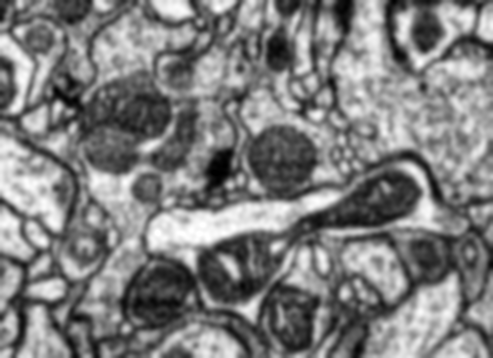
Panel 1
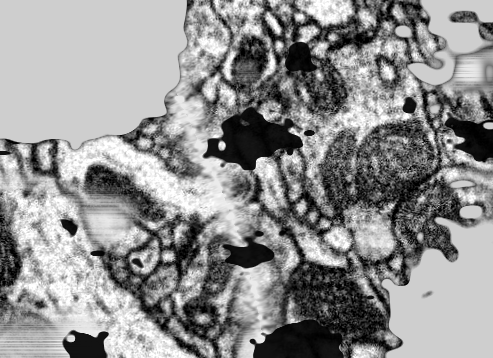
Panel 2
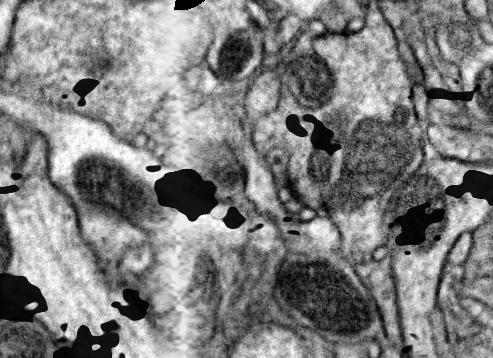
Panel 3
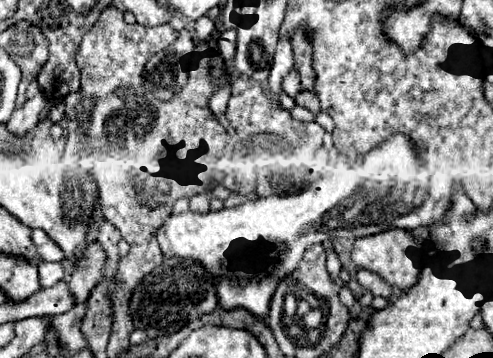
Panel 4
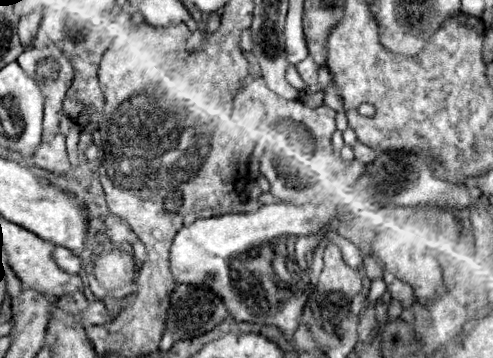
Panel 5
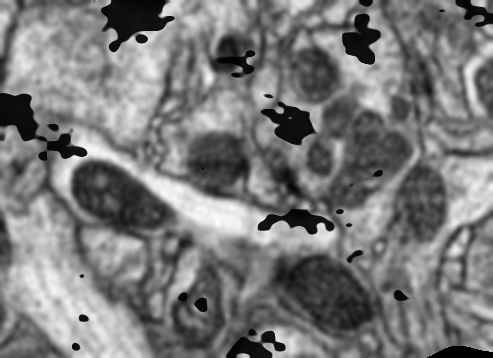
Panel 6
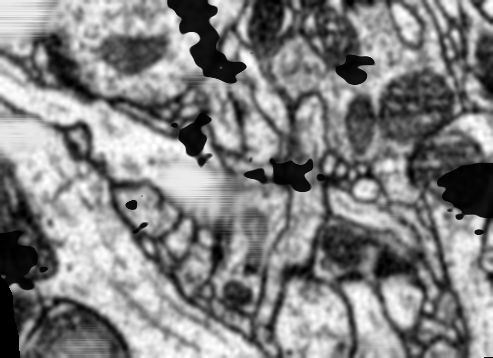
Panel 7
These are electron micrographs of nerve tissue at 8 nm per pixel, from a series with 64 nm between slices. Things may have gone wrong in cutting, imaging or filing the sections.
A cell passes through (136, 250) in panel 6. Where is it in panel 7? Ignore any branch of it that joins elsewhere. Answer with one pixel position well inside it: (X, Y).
(143, 206)

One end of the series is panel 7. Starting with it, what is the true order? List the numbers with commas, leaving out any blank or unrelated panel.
7, 2, 3, 6, 4, 1, 5

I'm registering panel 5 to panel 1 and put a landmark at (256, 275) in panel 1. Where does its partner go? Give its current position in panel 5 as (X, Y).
(287, 277)

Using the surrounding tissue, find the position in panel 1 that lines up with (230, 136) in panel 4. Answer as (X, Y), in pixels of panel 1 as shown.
(244, 132)

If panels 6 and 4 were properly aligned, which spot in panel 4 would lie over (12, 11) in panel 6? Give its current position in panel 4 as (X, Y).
(470, 11)

